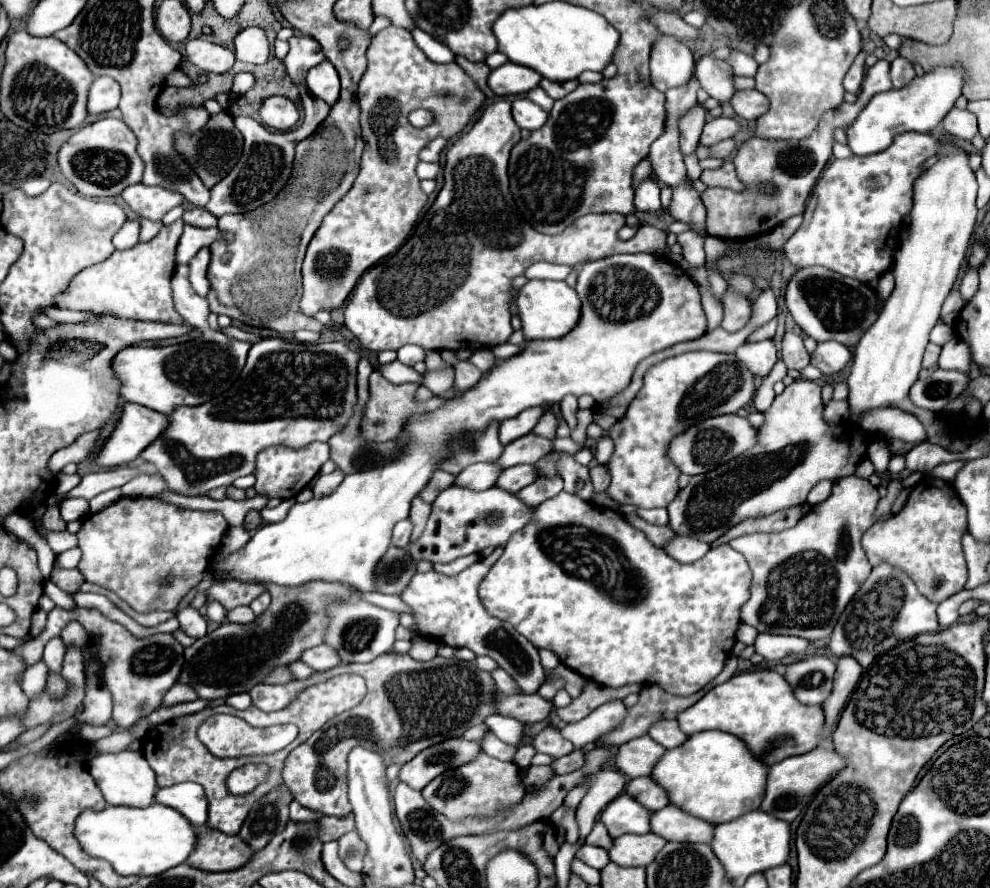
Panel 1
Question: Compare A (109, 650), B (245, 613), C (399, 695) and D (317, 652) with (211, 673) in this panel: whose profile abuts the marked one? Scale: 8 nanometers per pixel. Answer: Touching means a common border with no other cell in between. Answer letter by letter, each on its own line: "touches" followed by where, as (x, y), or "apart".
A: touches (183, 664)
B: touches (241, 624)
C: touches (255, 686)
D: touches (309, 648)

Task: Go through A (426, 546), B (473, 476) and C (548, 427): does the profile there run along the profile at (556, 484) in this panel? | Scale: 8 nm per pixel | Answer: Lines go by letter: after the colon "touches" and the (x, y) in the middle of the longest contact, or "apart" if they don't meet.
A: touches (523, 500)
B: apart
C: apart

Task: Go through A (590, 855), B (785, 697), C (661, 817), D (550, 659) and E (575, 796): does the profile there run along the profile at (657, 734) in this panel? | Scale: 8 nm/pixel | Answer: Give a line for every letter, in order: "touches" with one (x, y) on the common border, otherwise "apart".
A: apart
B: touches (680, 728)
C: apart
D: apart
E: apart

